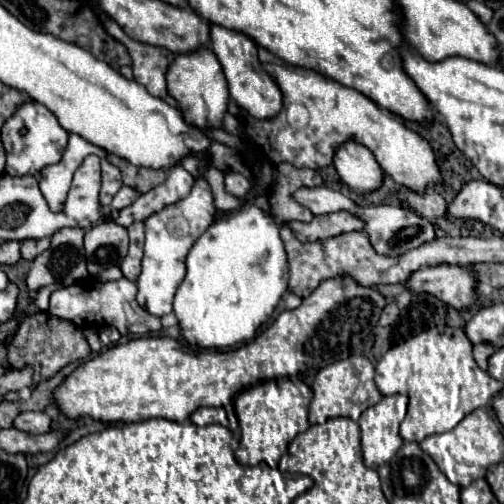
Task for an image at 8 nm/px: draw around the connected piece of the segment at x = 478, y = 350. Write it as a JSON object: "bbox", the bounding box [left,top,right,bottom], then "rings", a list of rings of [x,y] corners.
{"bbox":[474,343,494,371],"rings":[[[480,343],[480,345],[474,347],[474,361],[478,363],[480,369],[486,371],[486,367],[488,367],[488,357],[490,357],[492,353],[494,353],[494,347],[488,345],[488,343]]]}

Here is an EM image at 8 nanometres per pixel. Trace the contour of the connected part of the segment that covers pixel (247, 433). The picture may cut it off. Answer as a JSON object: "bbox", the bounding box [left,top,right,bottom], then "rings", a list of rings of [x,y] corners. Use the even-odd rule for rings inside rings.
{"bbox":[234,376,313,469],"rings":[[[287,376],[261,381],[254,387],[244,389],[234,401],[235,412],[240,423],[240,445],[236,459],[242,465],[268,463],[272,469],[286,453],[288,443],[308,425],[308,406],[313,392],[298,376]]]}

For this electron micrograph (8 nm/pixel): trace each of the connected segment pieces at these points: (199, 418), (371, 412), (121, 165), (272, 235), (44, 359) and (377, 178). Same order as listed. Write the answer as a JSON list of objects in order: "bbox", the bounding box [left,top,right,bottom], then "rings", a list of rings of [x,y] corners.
[{"bbox":[190,407,218,425],"rings":[[[202,407],[190,419],[196,425],[212,425],[212,423],[218,423],[218,413],[214,407]]]},{"bbox":[360,395,408,469],"rings":[[[388,395],[374,407],[368,407],[360,415],[362,431],[362,453],[364,465],[378,469],[388,463],[396,451],[402,447],[402,437],[398,433],[400,423],[406,417],[408,397],[406,395]]]},{"bbox":[108,155,168,195],"rings":[[[108,155],[108,161],[112,165],[116,165],[122,171],[122,181],[124,185],[136,189],[140,195],[148,193],[152,187],[158,187],[160,183],[164,183],[164,179],[168,177],[166,171],[156,171],[156,169],[146,169],[146,167],[136,167],[132,163],[128,163],[126,159],[120,159],[116,155]]]},{"bbox":[174,207,288,349],"rings":[[[242,207],[238,213],[212,223],[192,245],[186,257],[186,277],[174,297],[174,313],[182,337],[200,349],[226,349],[256,337],[256,331],[272,317],[274,307],[288,287],[288,261],[278,225],[258,207]]]},{"bbox":[8,313,90,383],"rings":[[[36,313],[28,317],[16,335],[8,343],[8,361],[14,369],[22,369],[26,365],[34,367],[34,383],[40,383],[44,379],[50,379],[56,375],[62,367],[66,367],[72,361],[82,361],[90,357],[90,345],[84,337],[84,333],[66,319],[54,317],[50,313]]]},{"bbox":[334,141,384,193],"rings":[[[348,141],[344,143],[338,153],[334,155],[334,167],[340,175],[340,179],[354,191],[354,193],[372,193],[382,187],[384,173],[372,155],[370,149],[366,149],[360,143]]]}]

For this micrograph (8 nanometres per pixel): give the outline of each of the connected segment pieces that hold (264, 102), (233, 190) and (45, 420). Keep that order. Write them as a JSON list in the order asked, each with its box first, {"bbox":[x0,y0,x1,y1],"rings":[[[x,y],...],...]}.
[{"bbox":[210,23,282,119],"rings":[[[210,23],[210,47],[224,69],[224,75],[230,87],[230,97],[244,111],[248,111],[256,119],[270,119],[282,109],[282,93],[272,81],[272,77],[262,69],[258,61],[258,45],[248,35]]]},{"bbox":[224,173,250,199],"rings":[[[228,173],[226,181],[224,181],[224,187],[226,187],[226,191],[230,195],[242,199],[248,193],[248,189],[250,189],[250,181],[244,175],[240,175],[240,173]]]},{"bbox":[14,411,52,435],"rings":[[[26,411],[26,413],[20,413],[14,419],[14,427],[16,429],[32,433],[32,435],[48,433],[50,431],[50,423],[52,423],[50,417],[46,413],[40,413],[40,411]]]}]

